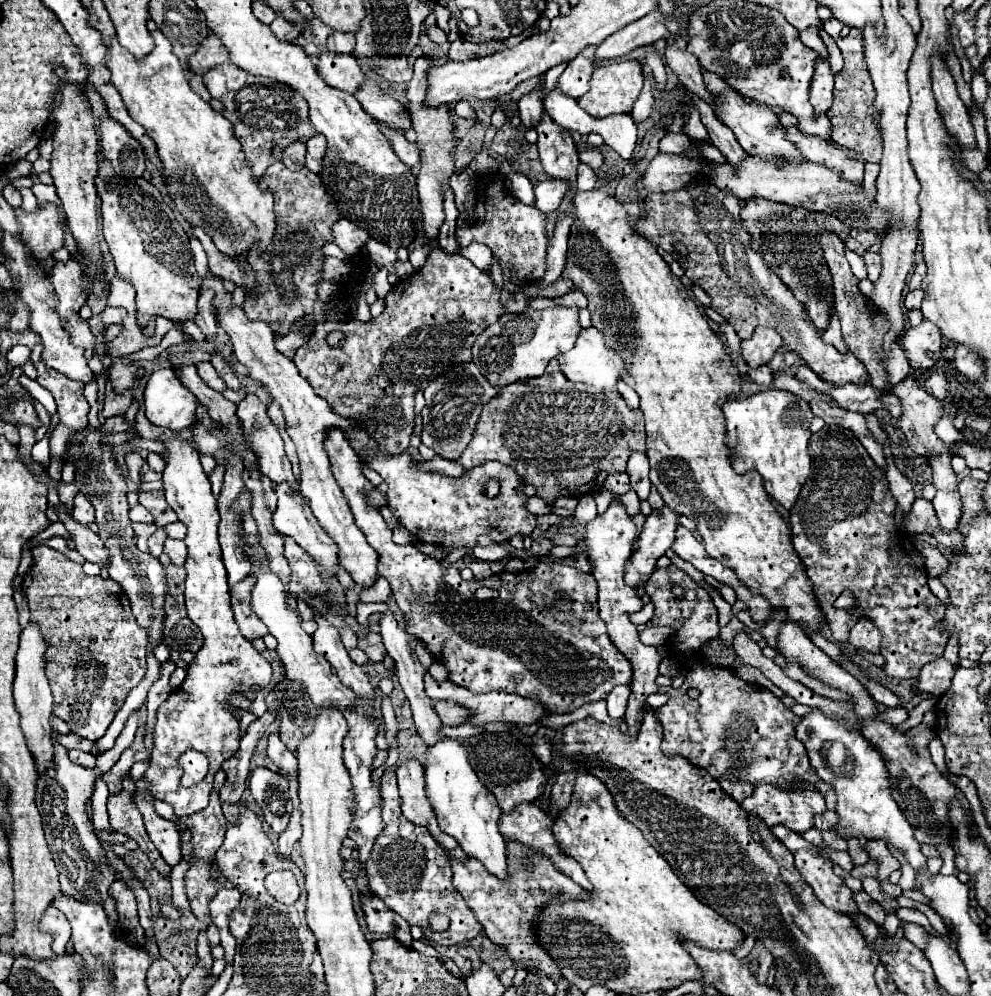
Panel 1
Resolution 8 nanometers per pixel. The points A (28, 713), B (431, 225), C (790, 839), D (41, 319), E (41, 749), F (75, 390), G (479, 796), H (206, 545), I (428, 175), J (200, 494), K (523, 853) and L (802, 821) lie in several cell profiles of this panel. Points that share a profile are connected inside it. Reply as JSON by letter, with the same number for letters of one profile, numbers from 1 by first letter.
{"A":1,"B":2,"C":3,"D":4,"E":1,"F":5,"G":6,"H":7,"I":2,"J":7,"K":8,"L":9}

